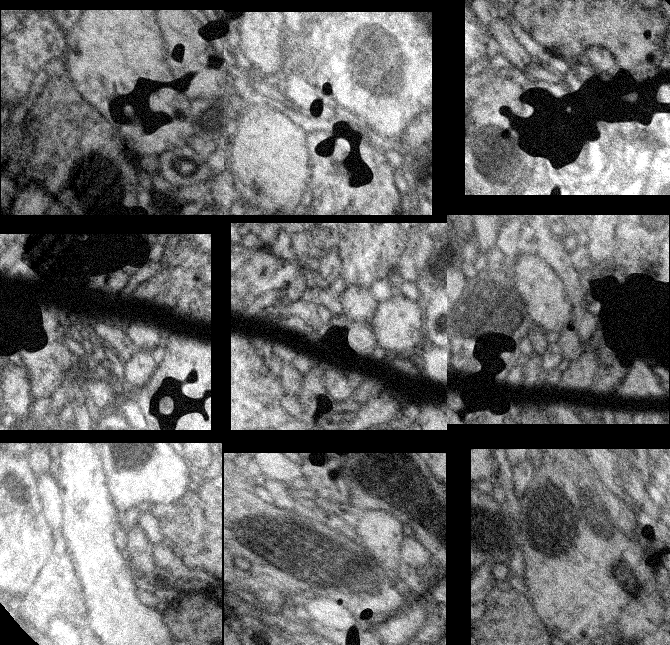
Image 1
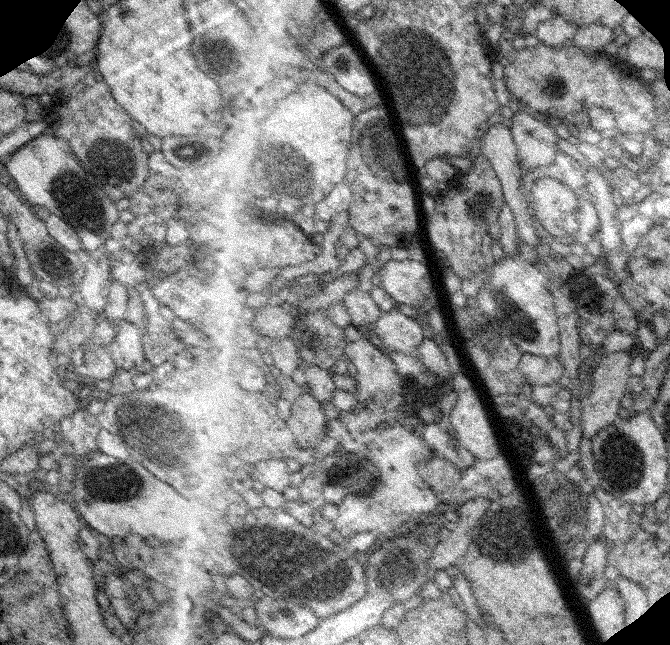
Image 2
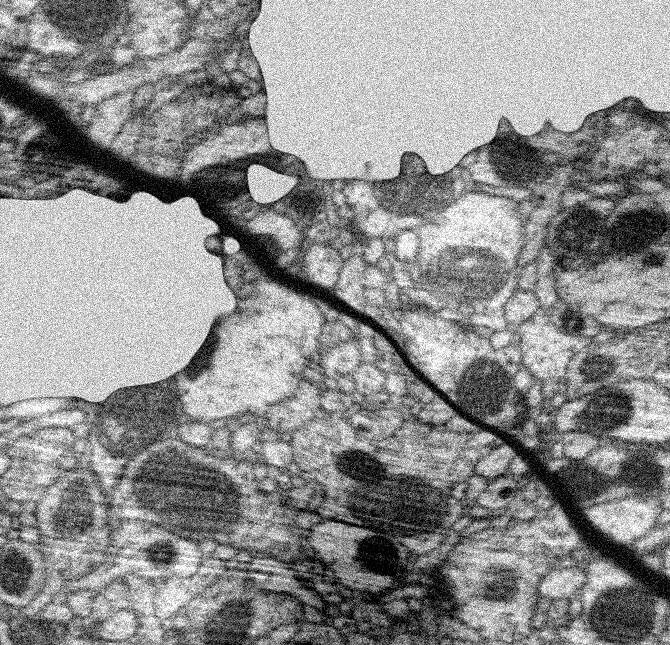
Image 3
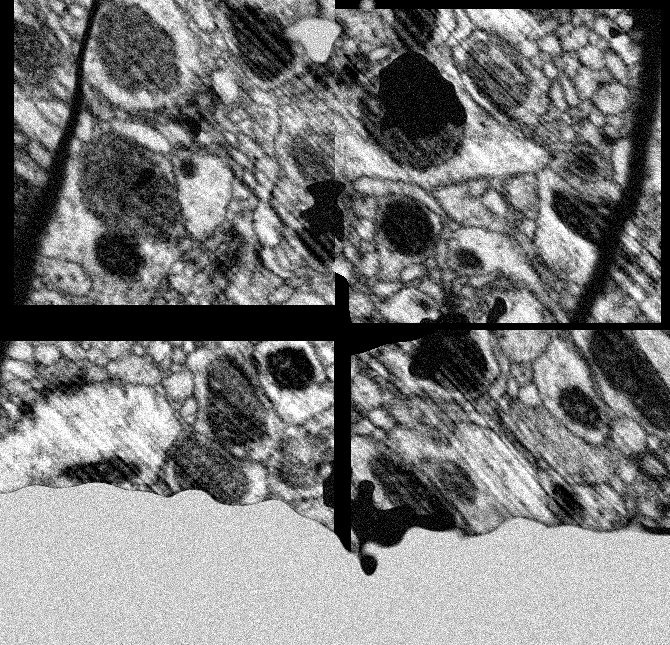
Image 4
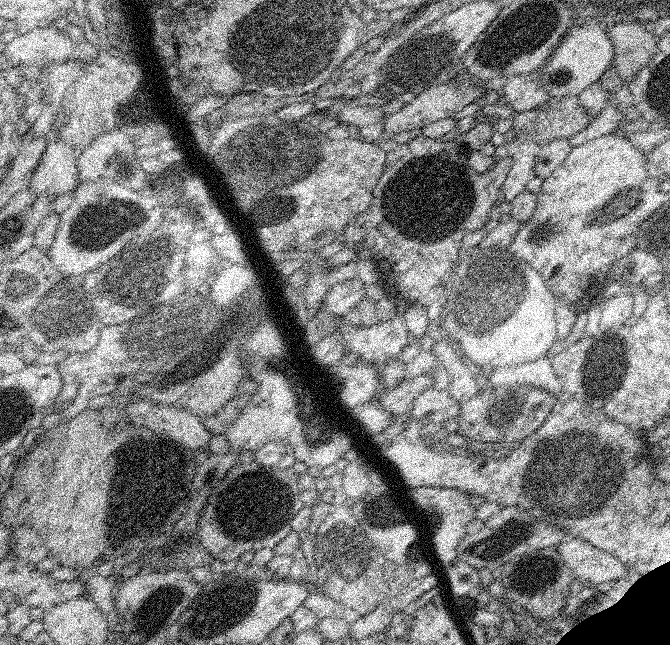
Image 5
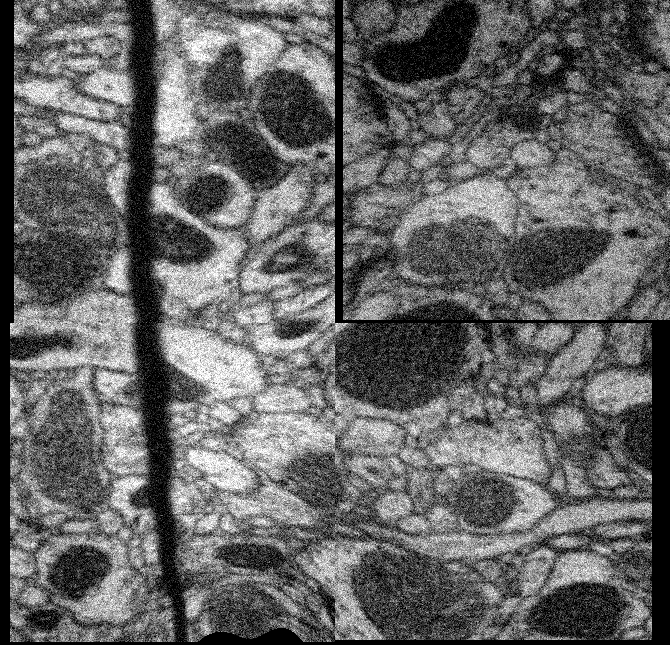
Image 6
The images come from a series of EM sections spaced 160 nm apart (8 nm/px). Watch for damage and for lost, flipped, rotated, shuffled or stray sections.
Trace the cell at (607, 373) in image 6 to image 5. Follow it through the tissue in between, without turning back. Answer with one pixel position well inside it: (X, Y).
(579, 59)

